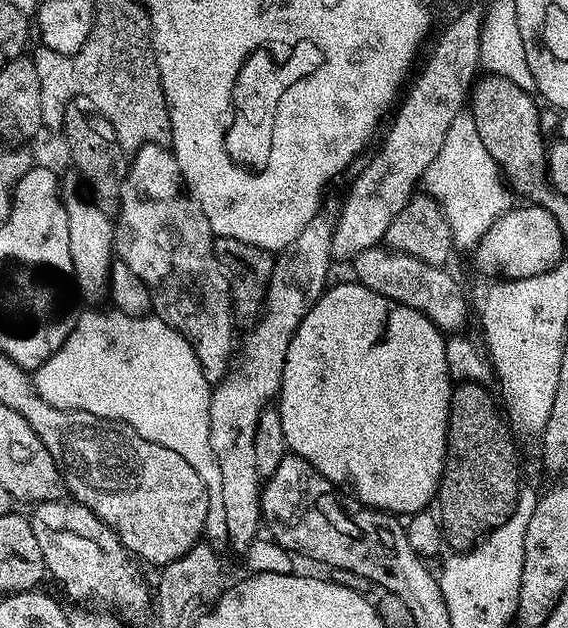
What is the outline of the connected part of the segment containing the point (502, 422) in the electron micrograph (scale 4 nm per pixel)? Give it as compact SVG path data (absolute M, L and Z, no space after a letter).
M459 383L450 393L450 425L446 428L446 457L442 463L442 481L438 483L438 495L436 497L436 508L442 515L442 536L446 539L446 544L455 553L468 552L475 544L486 539L491 532L494 532L516 510L518 505L518 493L520 483L518 484L518 452L514 449L514 436L510 433L510 428L506 425L507 417L498 413L498 404L494 401L494 396L488 390L485 383Z

